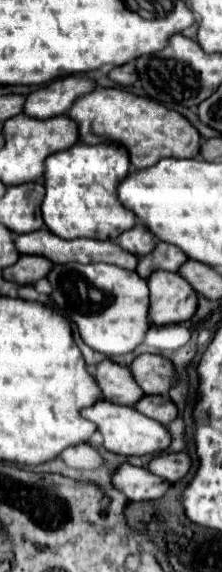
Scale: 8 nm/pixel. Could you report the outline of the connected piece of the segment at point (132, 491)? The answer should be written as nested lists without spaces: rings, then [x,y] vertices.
[[[122,464],[118,472],[112,476],[112,484],[130,500],[162,498],[166,490],[172,486],[168,480],[148,472],[146,468],[138,468],[132,464]]]

